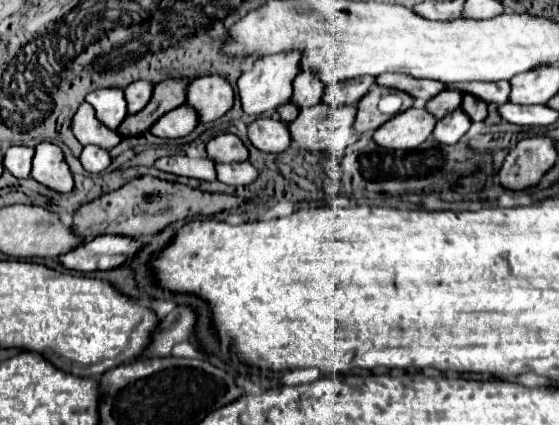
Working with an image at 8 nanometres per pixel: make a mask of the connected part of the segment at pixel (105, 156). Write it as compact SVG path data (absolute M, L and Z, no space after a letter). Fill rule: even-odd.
M87 145L79 157L81 165L85 167L87 173L101 173L111 165L111 157L109 151L97 145Z

